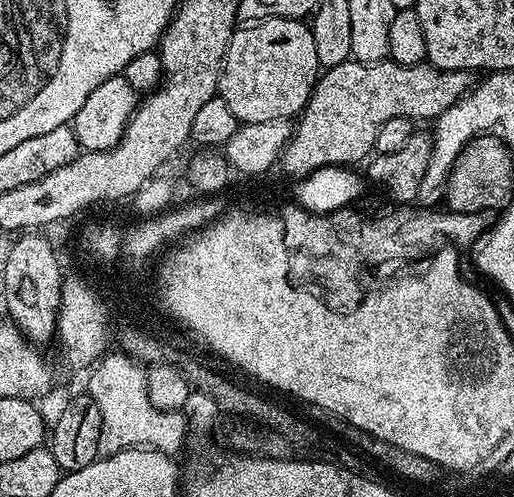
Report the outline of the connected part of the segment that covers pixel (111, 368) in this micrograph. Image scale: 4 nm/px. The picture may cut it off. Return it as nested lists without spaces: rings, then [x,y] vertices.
[[[111,350],[98,361],[91,374],[89,394],[93,402],[97,402],[97,410],[101,410],[99,451],[103,456],[112,456],[114,452],[124,452],[127,448],[154,448],[168,454],[182,450],[183,439],[189,433],[186,415],[179,410],[160,410],[153,406],[146,371],[136,361],[118,350]]]

